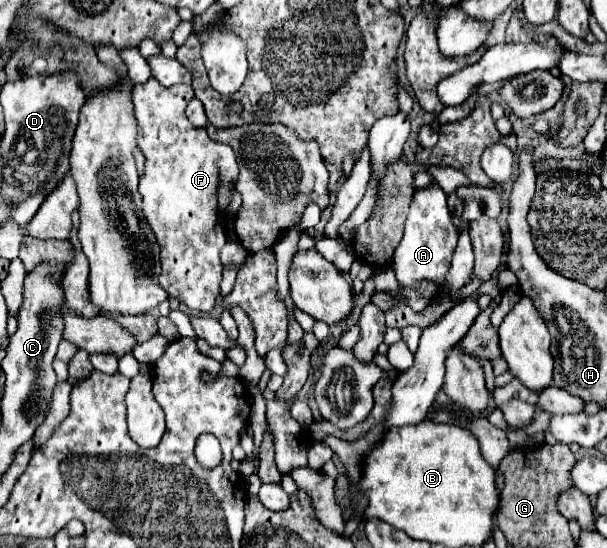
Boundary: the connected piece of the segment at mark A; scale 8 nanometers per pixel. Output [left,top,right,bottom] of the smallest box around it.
[392,184,458,286]

